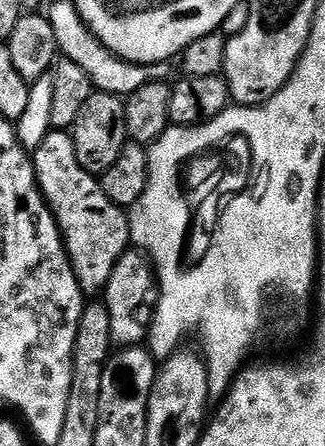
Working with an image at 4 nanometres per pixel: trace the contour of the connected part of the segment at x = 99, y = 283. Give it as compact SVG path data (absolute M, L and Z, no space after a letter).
M52 131L39 147L32 150L33 166L37 172L37 182L49 208L57 216L57 225L61 228L61 236L65 239L65 249L73 264L75 275L86 294L97 295L105 289L112 279L120 259L131 245L131 221L126 210L117 205L101 190L101 182L79 163L79 155L75 149L72 132Z

